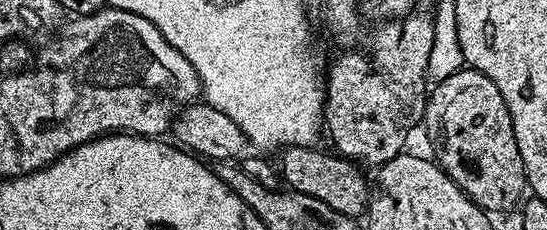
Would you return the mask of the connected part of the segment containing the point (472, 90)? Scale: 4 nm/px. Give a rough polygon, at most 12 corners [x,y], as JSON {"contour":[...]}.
{"contour":[[484,73],[437,80],[438,166],[487,213],[528,184],[512,117]]}

